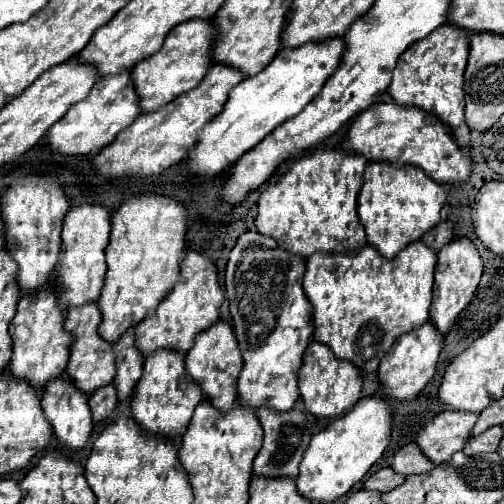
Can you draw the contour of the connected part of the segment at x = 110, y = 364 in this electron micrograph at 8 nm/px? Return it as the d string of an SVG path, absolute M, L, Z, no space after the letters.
M86 303L82 307L70 307L68 315L64 319L64 329L72 335L70 359L68 359L66 373L68 373L70 381L74 383L74 387L84 391L86 395L92 395L98 387L104 387L106 383L112 383L114 373L116 373L112 343L104 341L98 335L100 321L102 321L102 317L100 317L100 309L98 309L96 303Z

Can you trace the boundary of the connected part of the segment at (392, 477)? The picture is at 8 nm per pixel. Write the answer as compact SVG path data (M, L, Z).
M386 467L386 469L380 469L380 471L376 471L374 475L370 475L370 477L364 481L364 487L386 493L386 491L392 491L394 487L402 485L404 481L406 481L406 475L398 475L394 469Z

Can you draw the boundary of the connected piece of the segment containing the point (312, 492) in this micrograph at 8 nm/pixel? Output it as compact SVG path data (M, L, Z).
M366 397L362 401L358 401L344 417L334 419L326 429L322 429L320 433L316 433L310 441L310 445L306 447L304 455L302 455L302 463L300 463L300 475L296 477L296 489L310 499L312 503L332 503L336 499L340 499L342 495L346 495L368 471L370 467L382 457L384 449L388 447L390 441L390 411L386 409L384 399L380 397Z

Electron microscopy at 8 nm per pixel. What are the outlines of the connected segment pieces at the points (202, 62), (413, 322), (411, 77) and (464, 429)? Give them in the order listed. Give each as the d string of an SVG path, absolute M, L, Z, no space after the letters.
M204 19L184 21L166 35L164 45L158 53L140 61L130 71L130 79L134 83L134 91L138 95L138 103L140 103L142 113L158 111L160 107L168 105L178 95L188 93L190 89L194 89L202 81L208 67L212 65L210 47L214 43L214 37L216 37L216 27L212 21L204 21Z
M422 241L410 243L396 259L388 261L378 255L378 251L368 245L356 255L312 255L306 261L304 273L304 295L314 307L314 335L312 339L324 343L332 349L338 359L350 361L356 369L372 373L378 369L380 359L392 347L392 343L420 323L428 321L428 309L432 303L432 283L434 283L436 253Z
M440 25L422 41L412 43L398 59L388 93L398 105L410 105L436 115L444 125L452 127L452 135L460 147L470 145L470 129L464 121L464 69L468 59L468 37L464 29Z
M444 411L418 433L418 445L432 463L446 463L454 453L462 451L470 439L470 431L480 413Z

